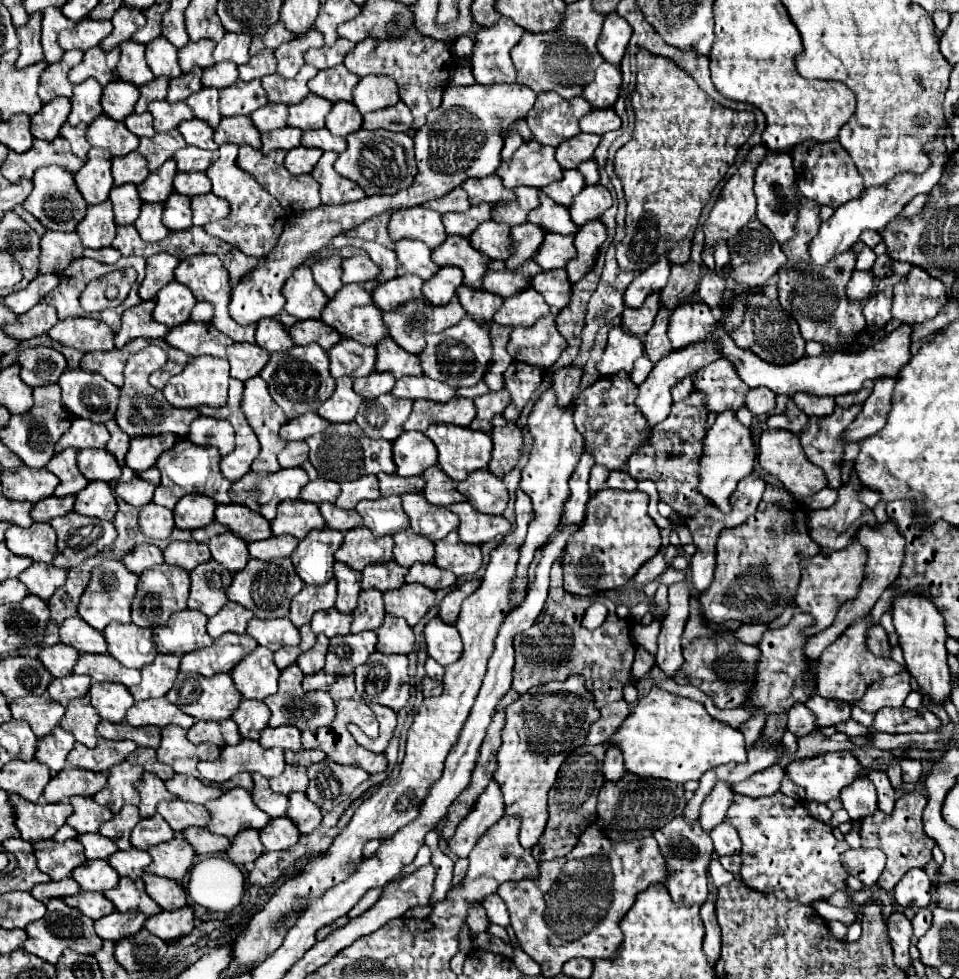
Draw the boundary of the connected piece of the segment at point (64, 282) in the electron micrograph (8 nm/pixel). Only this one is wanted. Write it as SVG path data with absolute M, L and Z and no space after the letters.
M81 258L75 260L65 272L61 272L61 284L49 292L45 296L45 302L57 308L57 316L59 320L65 320L69 316L87 316L87 312L81 308L79 304L79 294L81 290L91 282L97 280L99 276L117 270L117 268L125 268L131 266L133 258L121 258L117 264L107 266L101 262L95 262L91 258Z

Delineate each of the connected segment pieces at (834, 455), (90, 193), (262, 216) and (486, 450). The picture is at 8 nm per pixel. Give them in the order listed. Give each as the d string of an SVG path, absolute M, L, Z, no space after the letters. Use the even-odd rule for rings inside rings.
M861 404L851 408L837 406L829 416L811 418L799 436L807 458L825 470L829 488L841 488L841 456L845 446L841 432L857 418L859 412Z
M91 148L85 164L75 174L77 188L87 204L101 204L113 188L111 156L105 148Z
M225 144L219 146L219 158L217 162L211 164L211 168L205 172L213 184L213 194L223 196L231 204L231 212L227 218L219 222L211 222L205 226L205 232L211 236L217 236L229 244L235 244L241 252L255 256L255 258L265 258L277 244L283 228L285 228L285 210L277 200L247 172L243 172L237 164L237 144Z
M431 424L425 432L439 450L439 466L457 480L465 480L473 470L487 468L491 456L491 436L455 424Z

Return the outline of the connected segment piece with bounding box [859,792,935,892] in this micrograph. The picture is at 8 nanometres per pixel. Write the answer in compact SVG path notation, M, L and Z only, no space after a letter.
M911 792L911 794L903 794L897 802L895 802L895 810L893 814L885 816L881 810L875 810L873 814L867 814L861 820L861 848L879 848L885 852L887 856L887 866L885 872L879 878L879 888L883 888L885 892L891 892L891 888L911 870L911 868L925 868L931 862L931 850L935 846L933 840L929 840L929 836L925 836L923 832L923 824L921 824L921 814L925 808L925 796L921 792Z

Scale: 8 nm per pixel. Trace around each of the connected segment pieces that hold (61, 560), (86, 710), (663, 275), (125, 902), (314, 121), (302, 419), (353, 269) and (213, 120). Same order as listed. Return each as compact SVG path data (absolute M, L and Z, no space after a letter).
M69 512L61 518L49 520L57 532L57 556L53 560L59 568L73 568L81 564L81 560L99 554L103 548L111 546L117 538L117 530L111 522L81 516L77 512Z
M77 698L67 702L67 712L61 718L59 726L65 732L71 732L77 742L93 748L97 744L97 724L101 722L101 716L97 710L89 704L89 698Z
M661 258L653 266L649 266L645 272L635 276L635 280L627 286L627 292L623 296L625 306L641 308L643 300L649 294L659 292L667 284L667 278L669 278L669 260Z
M119 878L117 888L105 890L103 894L113 902L117 912L137 910L137 912L145 912L147 916L153 916L157 910L161 910L157 908L157 904L153 904L153 900L149 900L149 894L145 892L145 884L141 878L137 880Z
M311 92L301 100L299 104L289 106L287 126L299 128L299 130L317 130L325 126L325 116L329 114L333 104L329 100L321 100L319 96L313 96Z
M315 412L297 416L293 420L289 420L287 424L281 426L279 436L283 440L307 440L309 436L313 436L315 432L323 432L329 426L327 420L321 420L321 416L317 416Z
M365 254L343 260L343 282L345 284L351 284L351 282L363 284L365 280L377 278L377 272L379 272L377 264L373 264Z
M201 88L193 96L185 100L185 104L193 110L195 118L205 120L211 128L217 128L221 114L219 114L219 94L217 88Z

